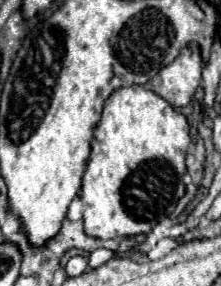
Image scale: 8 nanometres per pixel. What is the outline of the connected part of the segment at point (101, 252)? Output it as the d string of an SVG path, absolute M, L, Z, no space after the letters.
M98 248L98 250L94 250L94 252L90 254L88 264L90 264L90 268L100 268L100 266L106 264L112 256L114 256L114 252L110 252L110 250L106 250L106 248Z

